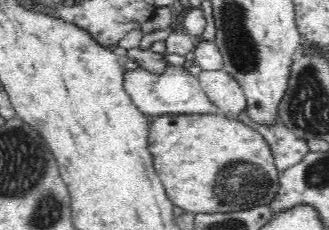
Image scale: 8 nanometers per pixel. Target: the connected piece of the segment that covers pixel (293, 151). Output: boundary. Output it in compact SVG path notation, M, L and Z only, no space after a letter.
M244 111L237 118L247 125L251 125L265 139L273 157L274 167L279 171L297 164L302 156L309 151L306 139L292 133L279 119L275 126L262 126L262 124L250 122Z

